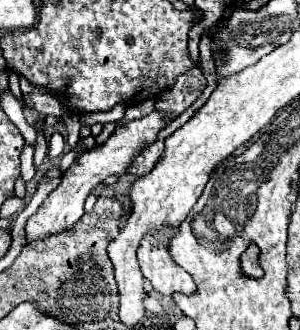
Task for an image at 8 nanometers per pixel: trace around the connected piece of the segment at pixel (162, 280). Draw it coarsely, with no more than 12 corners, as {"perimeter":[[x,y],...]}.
{"perimeter":[[153,235],[137,259],[143,277],[163,295],[195,293],[191,275]]}

